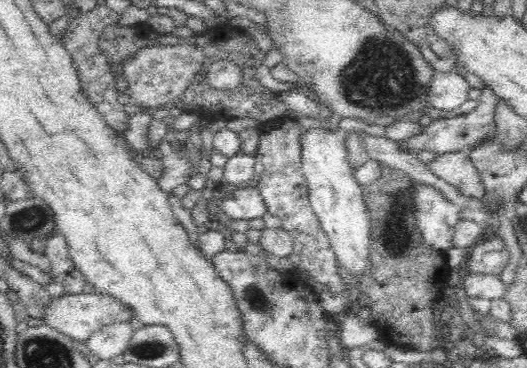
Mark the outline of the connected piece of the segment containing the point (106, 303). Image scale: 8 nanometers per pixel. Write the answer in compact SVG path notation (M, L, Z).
M100 292L63 294L49 303L47 312L43 317L45 324L62 332L77 344L85 343L89 336L104 326L120 322L135 323L134 312L130 306L121 302L120 298Z

